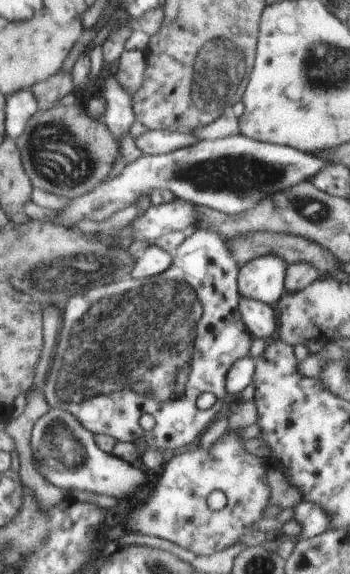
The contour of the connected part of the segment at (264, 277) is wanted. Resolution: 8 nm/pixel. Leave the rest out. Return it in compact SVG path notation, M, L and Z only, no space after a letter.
M265 255L247 262L240 268L238 279L242 297L276 306L286 293L288 267L279 255Z

